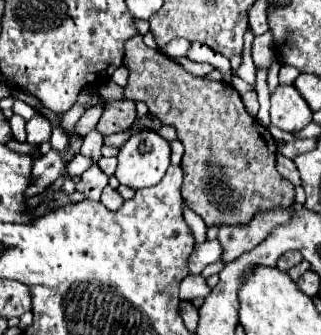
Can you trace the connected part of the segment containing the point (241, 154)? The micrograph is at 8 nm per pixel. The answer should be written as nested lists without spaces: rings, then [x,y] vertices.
[[[137,33],[131,41],[125,41],[125,67],[129,69],[129,83],[125,87],[125,99],[145,101],[149,113],[159,117],[163,125],[173,125],[177,129],[179,141],[185,145],[185,155],[181,161],[183,169],[183,187],[181,195],[191,211],[195,211],[207,227],[211,225],[239,225],[249,221],[265,205],[281,203],[289,205],[295,201],[295,187],[291,181],[283,179],[281,173],[275,169],[277,159],[277,143],[267,127],[259,125],[255,117],[245,111],[241,95],[223,81],[205,81],[187,73],[175,61],[159,55],[157,51],[149,49],[141,35]]]

